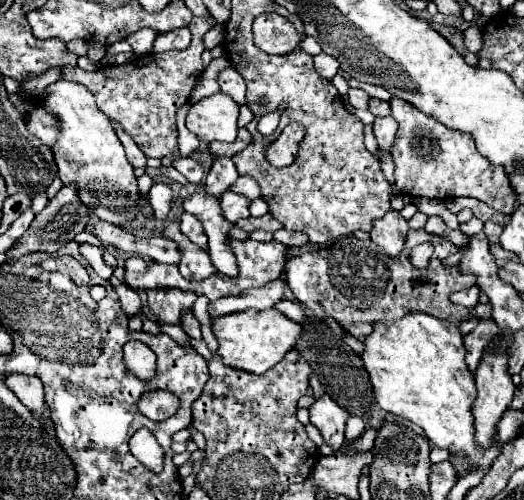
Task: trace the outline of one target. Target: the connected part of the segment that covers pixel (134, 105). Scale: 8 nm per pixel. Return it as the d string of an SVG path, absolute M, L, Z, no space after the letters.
M193 18L193 40L187 50L177 52L161 52L161 54L147 54L139 56L137 60L133 58L131 62L123 66L103 66L97 68L95 72L85 72L77 66L67 66L63 68L63 78L71 82L79 82L89 88L89 92L95 96L97 106L111 118L117 120L135 140L135 144L143 150L145 156L151 158L163 158L163 156L173 156L173 168L181 172L189 182L197 184L203 178L203 168L191 158L191 156L181 156L177 150L177 124L175 124L175 114L177 110L187 102L193 86L197 84L201 72L203 72L203 62L201 54L205 50L203 46L203 34L211 28L211 20L205 18Z

